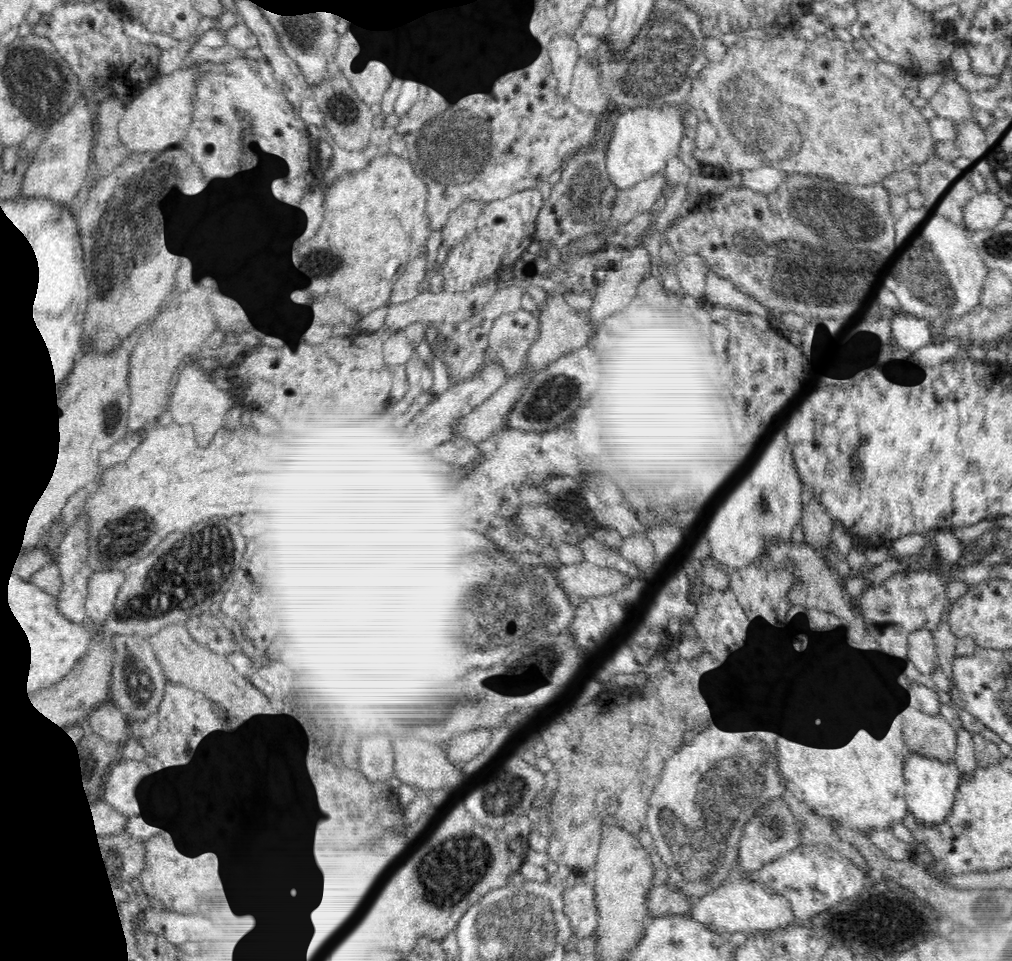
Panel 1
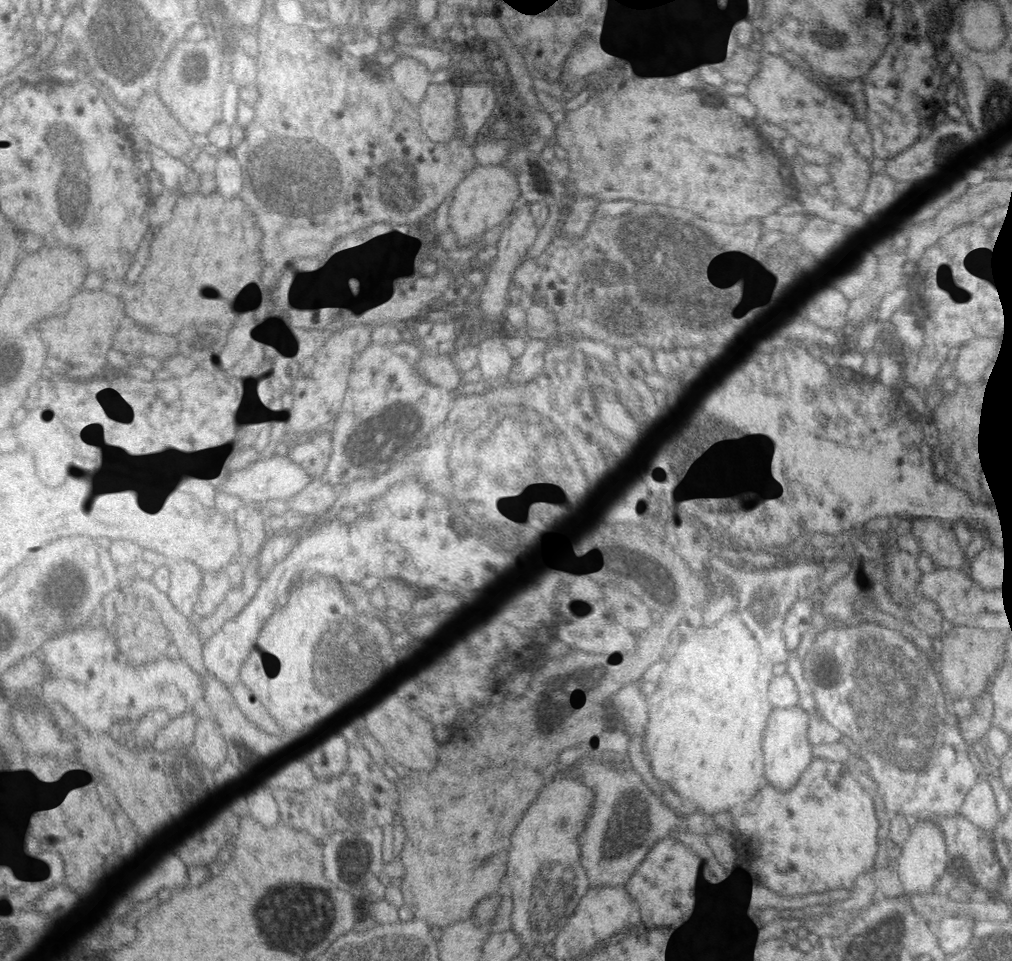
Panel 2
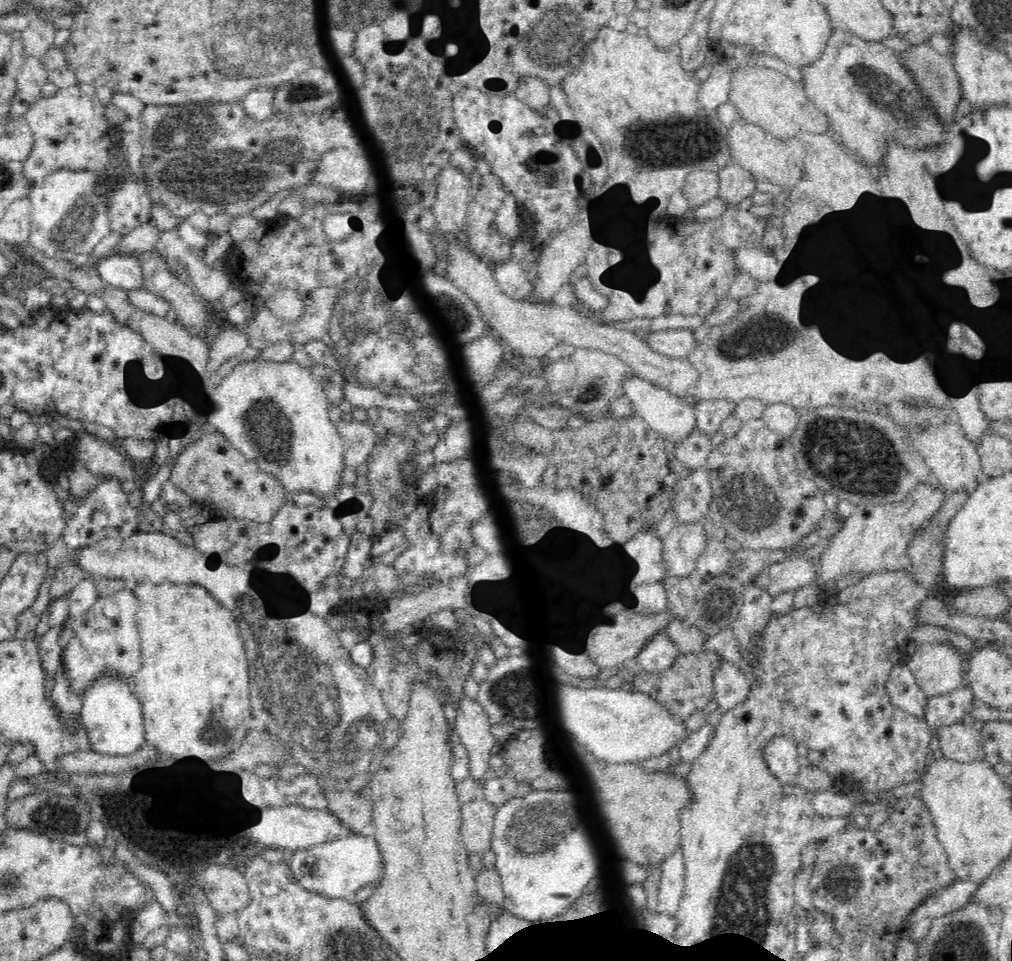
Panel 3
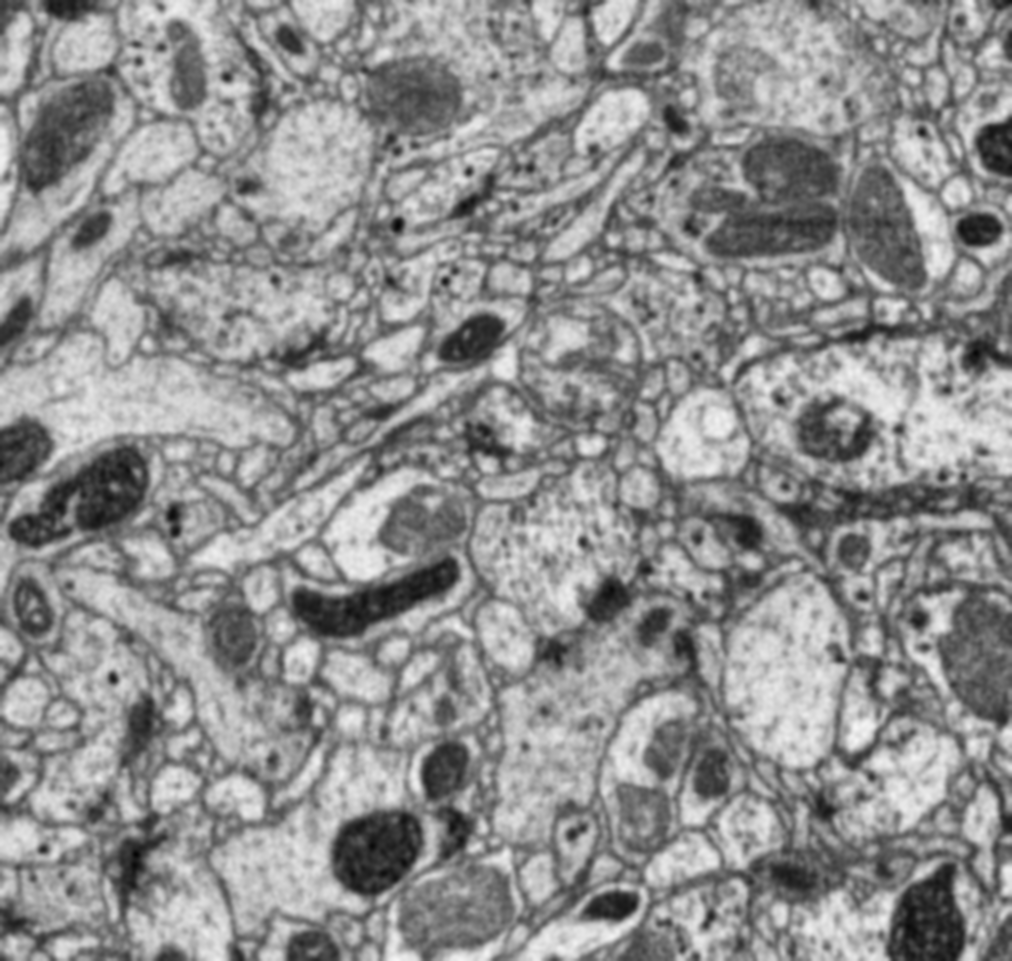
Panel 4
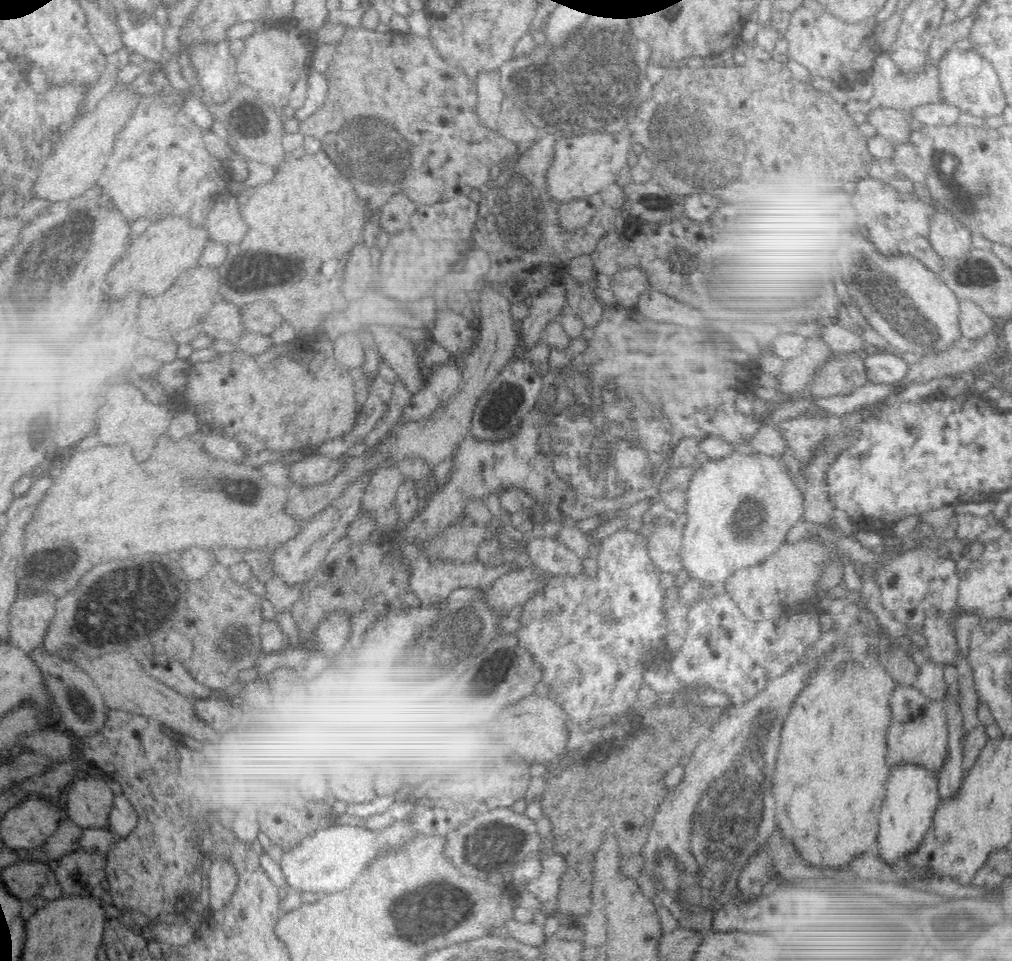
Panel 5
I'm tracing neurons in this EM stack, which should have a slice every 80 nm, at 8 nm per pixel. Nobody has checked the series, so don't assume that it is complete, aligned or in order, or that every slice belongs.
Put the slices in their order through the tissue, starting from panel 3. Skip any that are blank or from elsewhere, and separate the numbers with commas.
3, 5, 1, 4, 2

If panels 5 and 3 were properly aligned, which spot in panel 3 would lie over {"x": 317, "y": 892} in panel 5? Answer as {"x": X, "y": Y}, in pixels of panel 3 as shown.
{"x": 640, "y": 763}

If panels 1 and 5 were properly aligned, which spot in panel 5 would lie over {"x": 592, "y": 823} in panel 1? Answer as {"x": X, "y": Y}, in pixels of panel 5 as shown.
{"x": 586, "y": 878}

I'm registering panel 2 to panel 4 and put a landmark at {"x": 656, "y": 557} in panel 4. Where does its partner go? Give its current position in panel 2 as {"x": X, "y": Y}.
{"x": 568, "y": 618}

